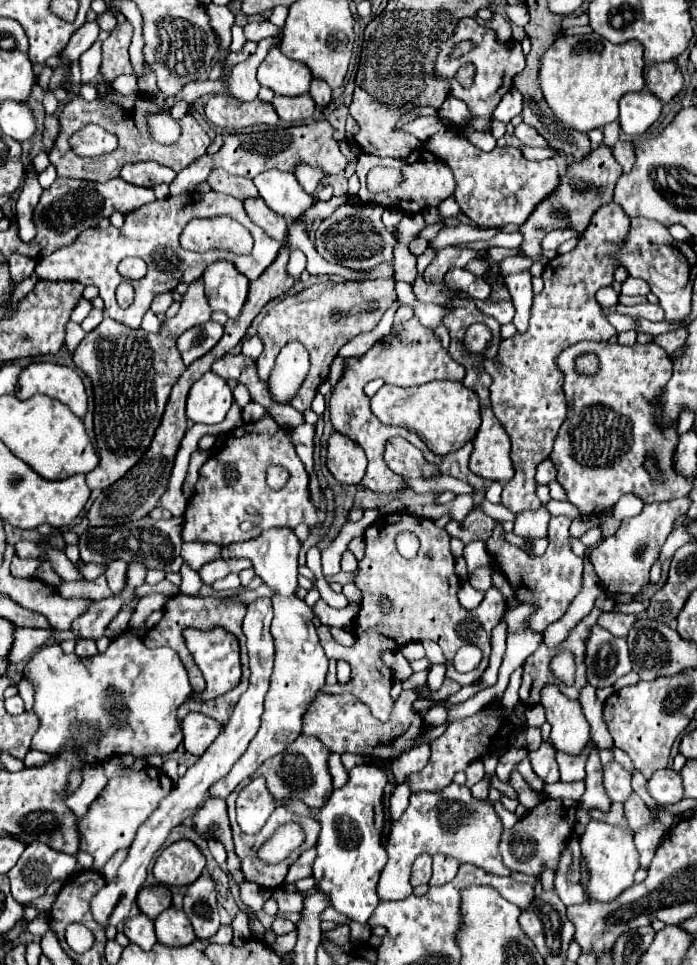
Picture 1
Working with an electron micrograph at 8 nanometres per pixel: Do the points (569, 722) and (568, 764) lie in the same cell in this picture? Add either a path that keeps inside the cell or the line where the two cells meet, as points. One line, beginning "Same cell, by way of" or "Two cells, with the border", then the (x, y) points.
Two cells, with the border (556, 750), (562, 751), (563, 753), (569, 755), (580, 755), (584, 752), (584, 748), (588, 746), (588, 742), (590, 740)

